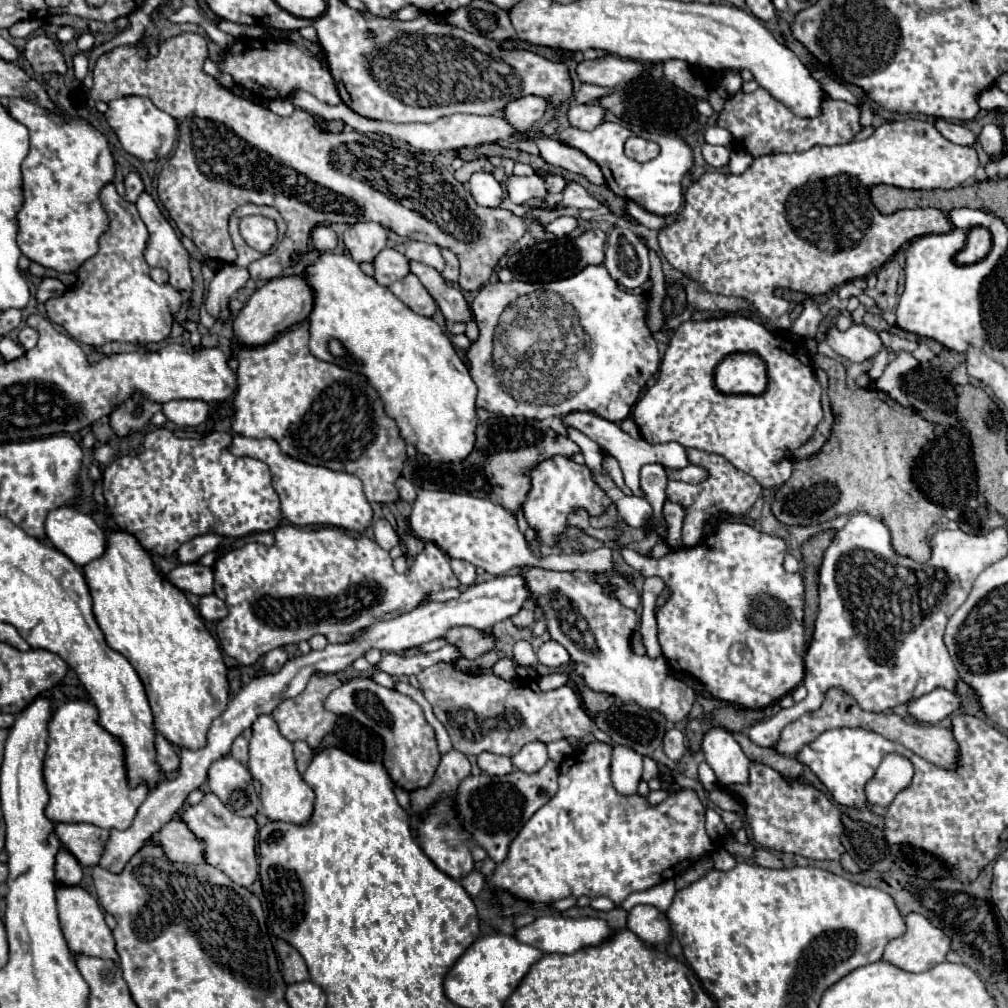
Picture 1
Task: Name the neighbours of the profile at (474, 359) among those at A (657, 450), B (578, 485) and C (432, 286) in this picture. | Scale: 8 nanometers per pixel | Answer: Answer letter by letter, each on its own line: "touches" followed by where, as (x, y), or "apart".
A: touches (594, 414)
B: apart
C: touches (471, 310)

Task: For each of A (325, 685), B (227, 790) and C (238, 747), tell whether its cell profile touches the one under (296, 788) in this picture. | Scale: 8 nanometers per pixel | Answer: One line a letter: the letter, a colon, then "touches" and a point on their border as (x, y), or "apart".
A: touches (279, 730)
B: touches (260, 803)
C: touches (248, 746)

